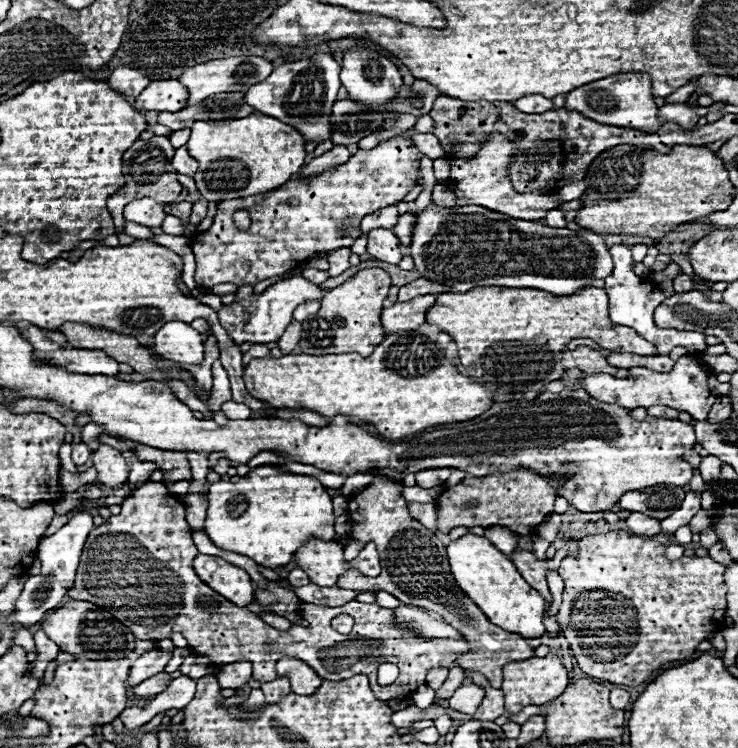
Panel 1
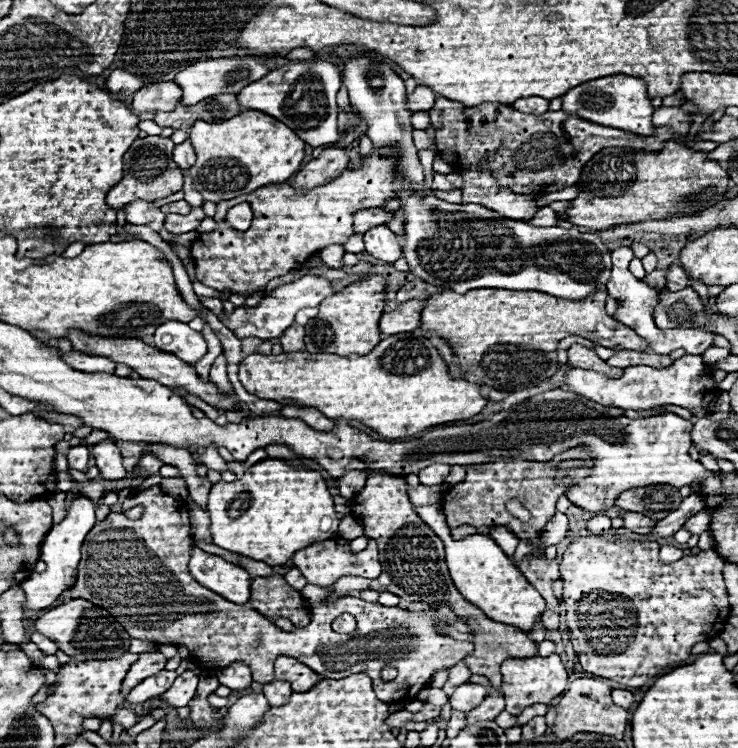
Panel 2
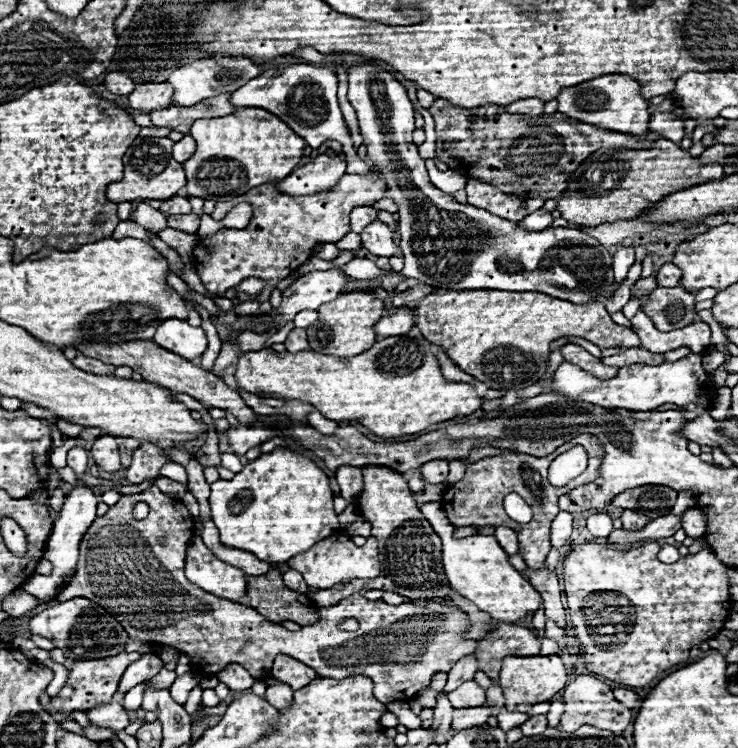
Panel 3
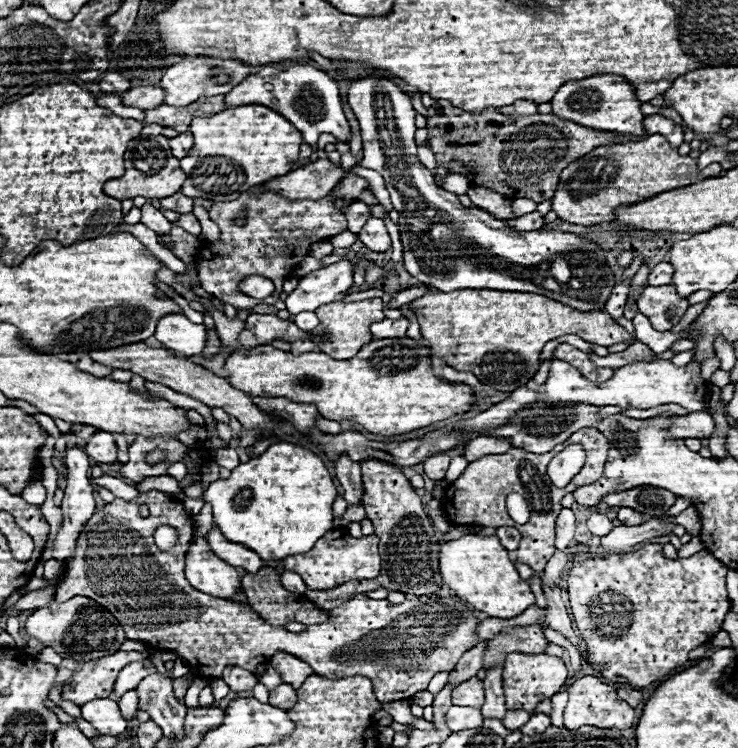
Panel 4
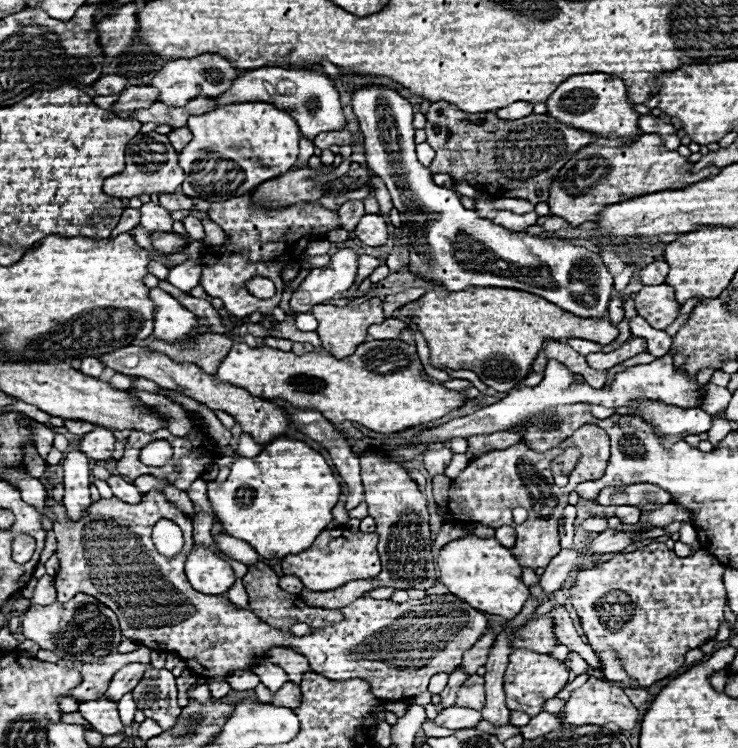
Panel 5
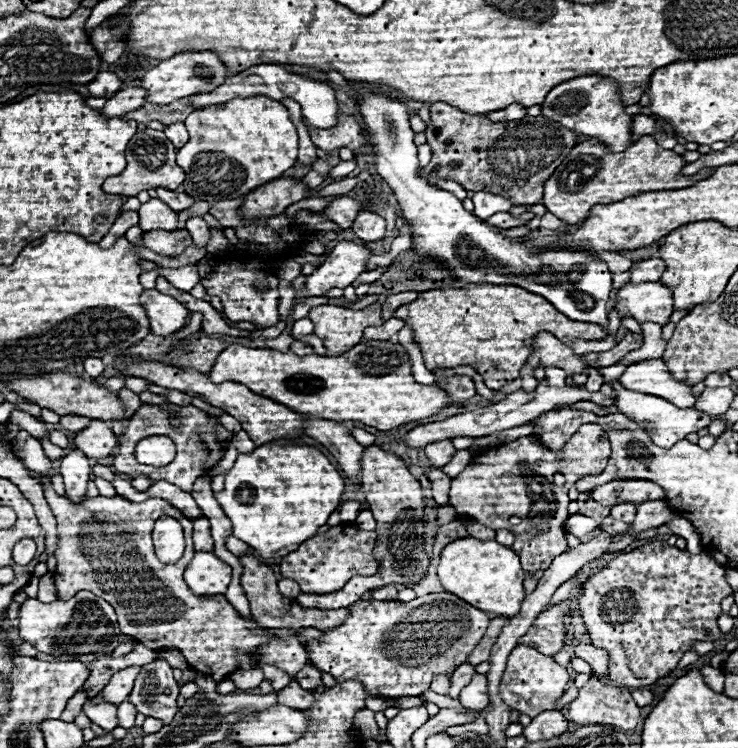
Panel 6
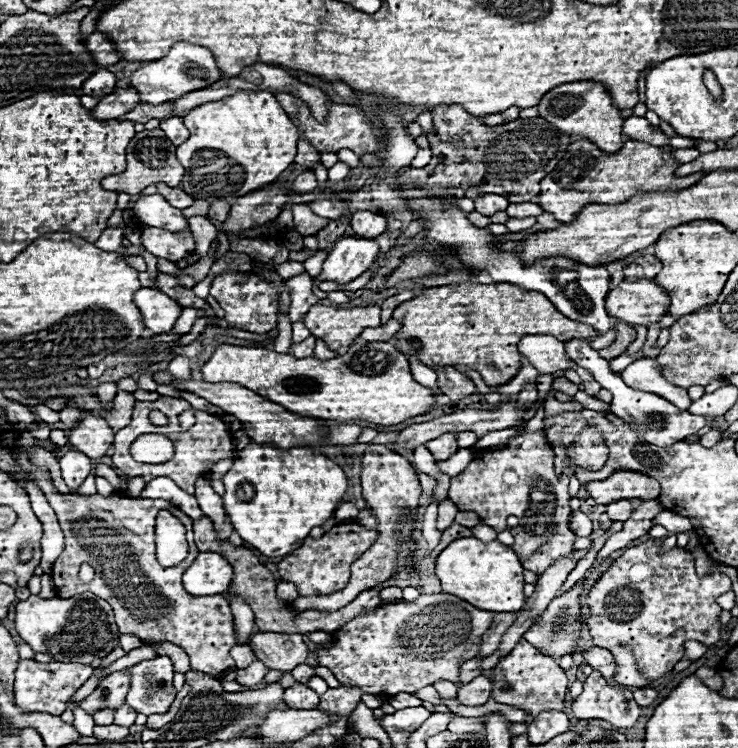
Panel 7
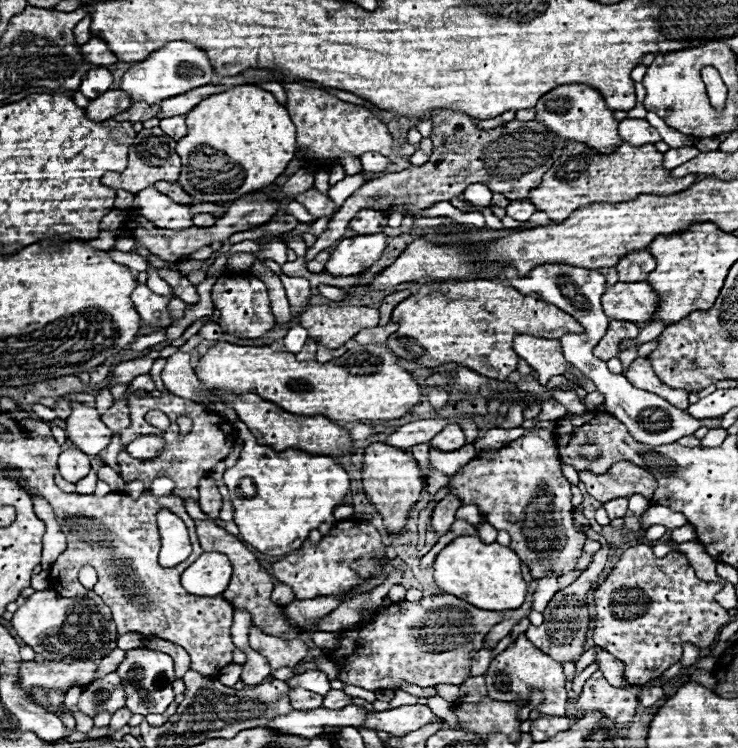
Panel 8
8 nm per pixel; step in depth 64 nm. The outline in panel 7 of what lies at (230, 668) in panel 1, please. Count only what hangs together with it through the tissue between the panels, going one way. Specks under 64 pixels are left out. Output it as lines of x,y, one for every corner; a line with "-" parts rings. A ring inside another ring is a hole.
254,660
248,668
236,672
236,682
242,686
254,686
254,684
262,682
266,672
268,672
268,668
260,660

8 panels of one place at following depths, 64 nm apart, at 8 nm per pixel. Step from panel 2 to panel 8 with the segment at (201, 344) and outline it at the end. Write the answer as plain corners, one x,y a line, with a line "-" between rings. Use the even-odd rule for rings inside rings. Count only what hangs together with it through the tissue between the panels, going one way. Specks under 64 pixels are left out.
146,284
136,286
136,290
132,292
132,302
144,324
162,328
168,328
172,324
172,316
168,310
170,300
160,294
154,294

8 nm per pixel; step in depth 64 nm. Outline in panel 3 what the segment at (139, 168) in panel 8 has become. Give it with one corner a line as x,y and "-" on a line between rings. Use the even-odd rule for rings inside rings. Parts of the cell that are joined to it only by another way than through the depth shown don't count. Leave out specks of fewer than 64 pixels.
174,158
168,160
166,168
158,174
152,174
150,170
136,170
132,164
124,166
124,178
106,188
106,196
114,204
134,200
168,200
186,184
184,168

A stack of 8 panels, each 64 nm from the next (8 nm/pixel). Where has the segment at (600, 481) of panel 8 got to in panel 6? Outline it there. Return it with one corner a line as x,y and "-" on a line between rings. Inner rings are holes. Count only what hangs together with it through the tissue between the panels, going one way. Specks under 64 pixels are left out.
612,480
604,486
598,486
592,492
592,498
602,506
632,502
642,504
648,500
666,500
664,490
650,480

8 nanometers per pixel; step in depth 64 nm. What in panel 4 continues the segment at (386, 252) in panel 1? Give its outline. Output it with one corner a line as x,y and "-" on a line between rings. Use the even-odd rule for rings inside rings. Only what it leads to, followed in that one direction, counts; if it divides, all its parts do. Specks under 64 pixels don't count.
370,218
364,224
364,228
358,232
358,238
372,252
386,252
392,248
388,230
384,226
384,220
380,220
380,218

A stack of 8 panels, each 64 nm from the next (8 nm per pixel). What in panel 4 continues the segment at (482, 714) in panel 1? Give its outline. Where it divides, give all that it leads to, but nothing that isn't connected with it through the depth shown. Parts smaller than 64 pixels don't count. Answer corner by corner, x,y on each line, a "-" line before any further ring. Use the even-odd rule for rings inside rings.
452,706
448,710
448,728
452,732
460,732
464,728
478,728
482,726
484,716
480,708
470,708
470,706

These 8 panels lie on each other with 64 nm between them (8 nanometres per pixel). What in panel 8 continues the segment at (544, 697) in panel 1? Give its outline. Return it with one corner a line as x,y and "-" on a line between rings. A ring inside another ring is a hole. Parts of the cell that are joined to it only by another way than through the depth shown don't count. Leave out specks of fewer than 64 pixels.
520,636
510,648
506,648
496,660
492,660
486,672
488,696
492,700
528,700
534,690
546,694
546,712
552,716
566,714
566,676
562,674
562,664
552,660
548,654
538,650
526,636

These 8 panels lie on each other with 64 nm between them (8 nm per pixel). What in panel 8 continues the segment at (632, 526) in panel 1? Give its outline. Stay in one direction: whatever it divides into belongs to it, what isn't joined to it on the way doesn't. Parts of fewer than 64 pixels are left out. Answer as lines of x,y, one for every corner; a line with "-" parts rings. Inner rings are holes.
616,498
616,500
610,500
604,504
610,520
614,518
624,518
628,514
628,498

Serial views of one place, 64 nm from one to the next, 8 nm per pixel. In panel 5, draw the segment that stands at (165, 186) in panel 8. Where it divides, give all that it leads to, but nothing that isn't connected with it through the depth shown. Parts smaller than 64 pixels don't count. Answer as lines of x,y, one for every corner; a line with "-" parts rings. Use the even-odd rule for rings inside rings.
182,192
162,194
160,196
160,206
168,208
168,210
192,210
192,198
184,196

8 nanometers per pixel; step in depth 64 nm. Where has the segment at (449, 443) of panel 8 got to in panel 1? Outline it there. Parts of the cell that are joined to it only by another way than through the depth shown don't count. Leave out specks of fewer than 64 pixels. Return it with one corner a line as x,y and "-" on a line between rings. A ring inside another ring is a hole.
436,468
436,470
422,470
422,472
416,472
416,486
420,488
434,488
434,486
442,486
446,484
446,480
450,478
450,468

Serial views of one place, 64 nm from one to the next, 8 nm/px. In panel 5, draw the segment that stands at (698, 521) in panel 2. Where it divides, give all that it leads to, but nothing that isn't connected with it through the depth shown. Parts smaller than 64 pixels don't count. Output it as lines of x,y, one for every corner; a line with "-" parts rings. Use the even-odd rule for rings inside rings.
664,504
660,506
658,510
652,510
652,512
642,512
640,516
640,522
638,524
652,524
652,526
658,526
658,528
664,528
672,522
688,522
692,524
692,514
676,504

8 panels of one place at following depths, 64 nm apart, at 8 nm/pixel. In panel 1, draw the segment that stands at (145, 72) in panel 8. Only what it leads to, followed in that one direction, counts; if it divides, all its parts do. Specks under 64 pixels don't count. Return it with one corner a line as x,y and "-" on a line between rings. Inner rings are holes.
234,56
234,58
224,58
224,60
212,60
206,64
198,64
194,68
188,68
182,76
180,82
188,88
190,98
188,104
198,104
200,100
220,94
220,92
238,92
238,90
248,90
252,84
258,84
260,80
266,80
272,74
274,66
260,56

